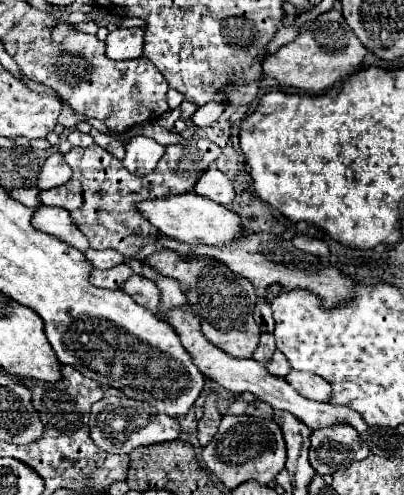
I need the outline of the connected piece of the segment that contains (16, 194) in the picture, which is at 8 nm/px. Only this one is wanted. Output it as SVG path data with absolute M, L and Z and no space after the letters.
M15 188L13 192L9 192L13 198L17 198L21 204L29 206L29 208L37 208L41 204L39 200L39 190L37 188Z

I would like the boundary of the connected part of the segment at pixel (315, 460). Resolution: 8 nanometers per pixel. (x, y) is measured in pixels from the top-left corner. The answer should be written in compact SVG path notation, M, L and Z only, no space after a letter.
M327 426L323 430L313 430L311 434L309 462L321 476L347 468L367 456L367 444L351 426Z

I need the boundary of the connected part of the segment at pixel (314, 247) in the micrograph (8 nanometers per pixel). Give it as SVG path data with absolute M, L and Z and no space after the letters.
M293 236L291 240L299 250L307 252L307 254L313 254L313 256L321 256L321 258L327 258L329 256L329 248L323 240L317 240L317 238L309 238L309 236Z

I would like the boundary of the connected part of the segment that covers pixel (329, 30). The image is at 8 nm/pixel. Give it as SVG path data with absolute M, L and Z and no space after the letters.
M333 8L325 14L319 14L315 20L303 24L301 34L293 42L281 46L277 54L267 56L263 60L263 76L275 78L281 86L293 86L303 92L317 94L357 72L365 54L365 46L347 26L341 12Z

